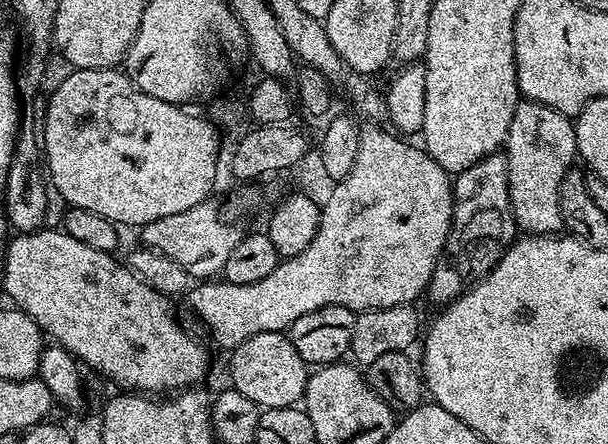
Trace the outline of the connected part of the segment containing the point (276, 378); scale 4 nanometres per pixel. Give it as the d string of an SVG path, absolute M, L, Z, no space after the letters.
M284 332L251 335L251 339L232 350L230 357L233 357L229 361L232 388L247 395L262 410L291 409L304 398L311 369Z

